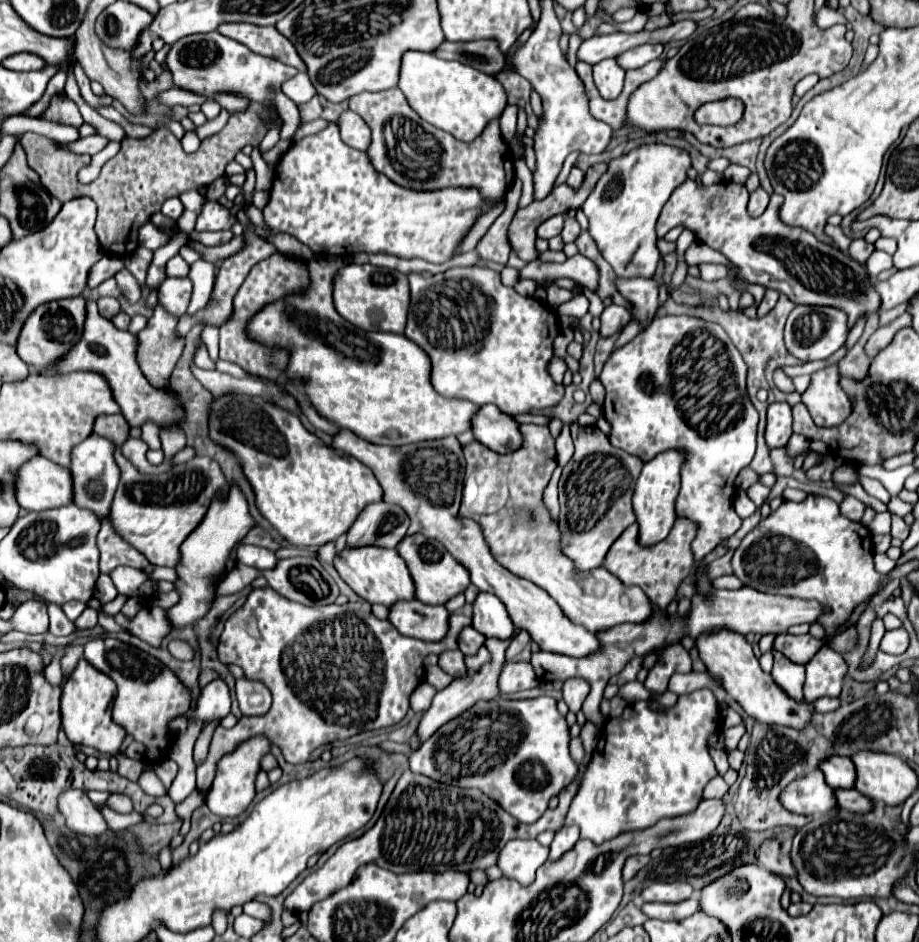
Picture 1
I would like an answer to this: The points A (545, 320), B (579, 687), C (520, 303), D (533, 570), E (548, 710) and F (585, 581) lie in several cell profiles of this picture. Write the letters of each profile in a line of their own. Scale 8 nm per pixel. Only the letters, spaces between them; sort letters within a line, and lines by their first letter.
A C
B
D F
E

